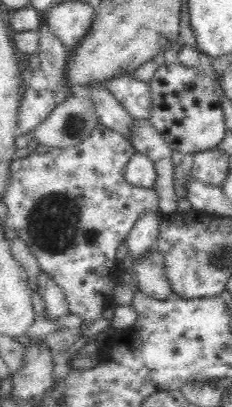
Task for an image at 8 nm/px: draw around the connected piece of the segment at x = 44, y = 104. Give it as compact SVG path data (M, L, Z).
M28 88L19 103L17 127L20 133L32 133L54 111L57 104L54 103L53 94L50 90L33 91Z

